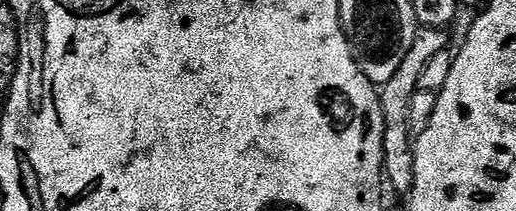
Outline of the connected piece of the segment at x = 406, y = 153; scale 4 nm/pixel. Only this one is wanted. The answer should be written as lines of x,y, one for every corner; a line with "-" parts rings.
420,27
416,31
416,39
412,39
412,47
408,47
408,55
404,55
404,63
400,63
396,75
381,86
382,110
384,111
384,159
382,168
385,180
402,195
409,194
414,188
414,143
415,138
410,131
410,108
415,93
419,92
420,75
424,75
424,67
428,67
433,57
447,52
446,29
427,29

